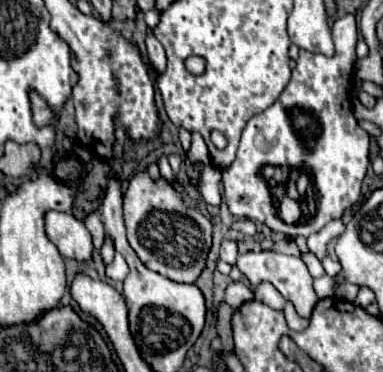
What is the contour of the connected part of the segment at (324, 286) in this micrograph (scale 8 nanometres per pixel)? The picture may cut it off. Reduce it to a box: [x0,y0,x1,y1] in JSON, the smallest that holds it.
[314,277,334,299]

